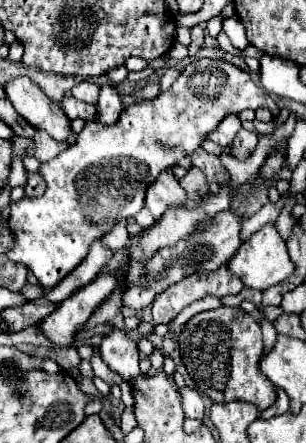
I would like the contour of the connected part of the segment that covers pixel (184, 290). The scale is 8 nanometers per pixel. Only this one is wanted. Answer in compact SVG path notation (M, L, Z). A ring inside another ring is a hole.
M222 265L216 273L196 273L168 287L154 299L152 319L154 323L170 323L184 307L192 305L194 301L206 295L236 295L242 291L242 287L242 281L228 271L228 265Z

